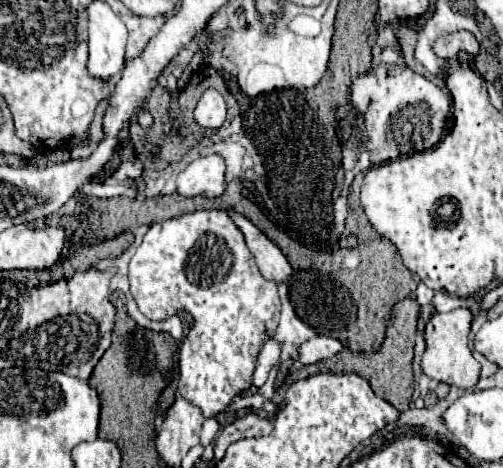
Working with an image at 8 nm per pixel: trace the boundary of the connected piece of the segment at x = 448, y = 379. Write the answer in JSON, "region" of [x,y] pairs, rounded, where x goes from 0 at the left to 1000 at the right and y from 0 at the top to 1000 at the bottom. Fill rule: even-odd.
{"region":[[[903,660],[895,669],[859,673],[859,682],[847,694],[847,750],[839,763],[839,793],[855,810],[911,831],[930,831],[950,818],[954,780],[930,746],[934,686],[938,686],[938,669],[930,660]]]}

